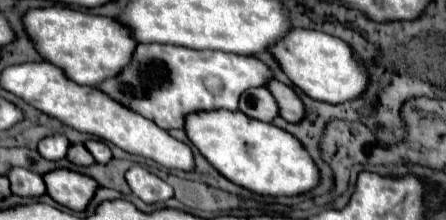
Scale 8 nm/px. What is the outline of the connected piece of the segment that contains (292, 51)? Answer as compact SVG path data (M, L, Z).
M294 28L268 50L278 62L280 70L290 78L290 82L314 100L342 104L346 100L352 100L354 96L358 96L358 92L362 92L362 88L366 88L364 64L352 56L352 48L340 38L316 30Z

